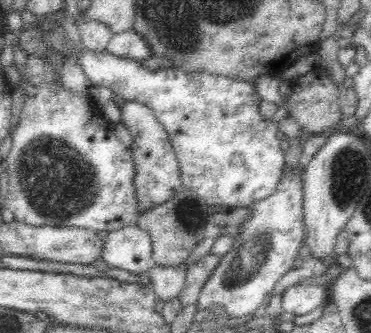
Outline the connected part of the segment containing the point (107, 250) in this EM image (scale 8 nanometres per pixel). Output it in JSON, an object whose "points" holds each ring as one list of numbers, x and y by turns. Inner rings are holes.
{"points":[[136,224,108,232,102,243,100,258,110,268,126,270,134,276,147,274,154,266,150,236]]}

